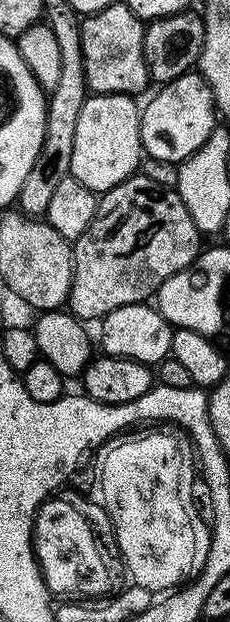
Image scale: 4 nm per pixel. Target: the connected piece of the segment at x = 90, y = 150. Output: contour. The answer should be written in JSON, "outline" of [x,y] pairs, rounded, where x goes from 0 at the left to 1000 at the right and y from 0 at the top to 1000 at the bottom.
{"outline":[[[396,151],[374,158],[330,193],[330,228],[304,267],[304,280],[348,297],[383,297],[413,310],[457,310],[604,273],[626,244],[609,214],[622,180],[600,178],[600,164],[578,153]]]}

